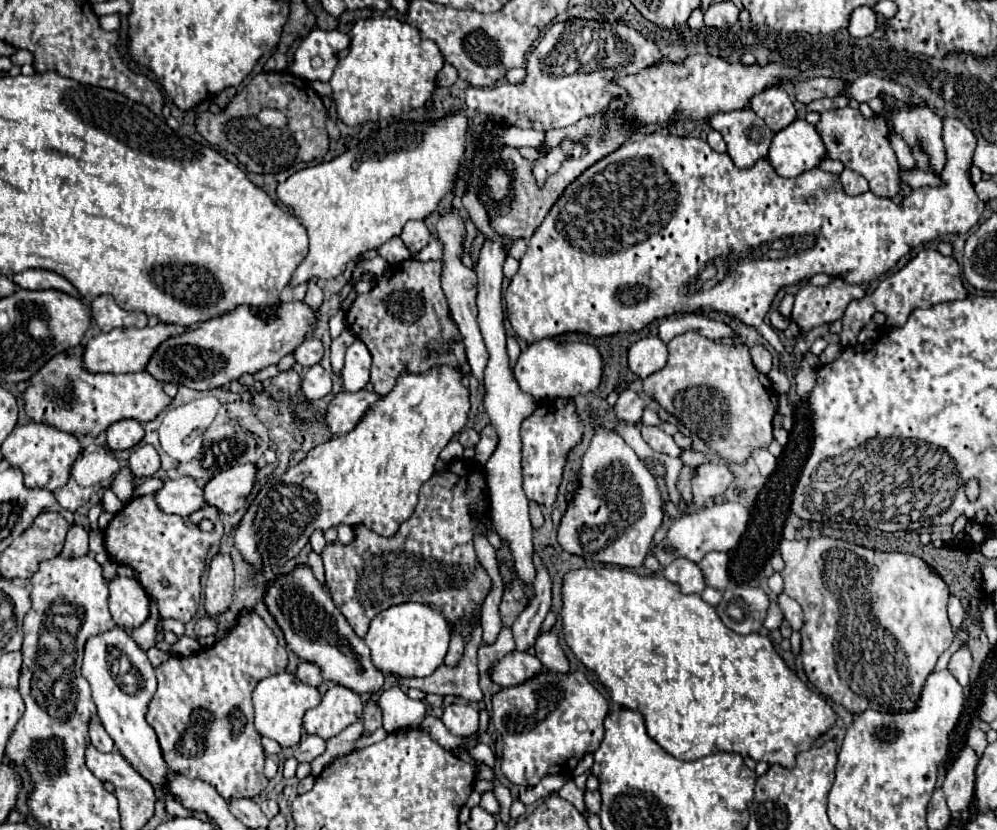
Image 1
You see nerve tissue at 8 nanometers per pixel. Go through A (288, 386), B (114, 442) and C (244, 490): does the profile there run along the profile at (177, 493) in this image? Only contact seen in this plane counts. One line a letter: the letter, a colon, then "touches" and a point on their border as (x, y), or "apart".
A: apart
B: apart
C: touches (204, 495)

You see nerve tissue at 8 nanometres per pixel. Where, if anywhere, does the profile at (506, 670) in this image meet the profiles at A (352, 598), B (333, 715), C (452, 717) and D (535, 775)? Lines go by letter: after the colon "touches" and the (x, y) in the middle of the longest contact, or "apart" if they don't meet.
A: apart
B: apart
C: apart
D: touches (523, 682)

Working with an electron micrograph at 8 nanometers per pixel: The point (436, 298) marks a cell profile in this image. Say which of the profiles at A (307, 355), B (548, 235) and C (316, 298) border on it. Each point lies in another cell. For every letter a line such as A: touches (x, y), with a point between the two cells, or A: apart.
A: apart
B: apart
C: apart

